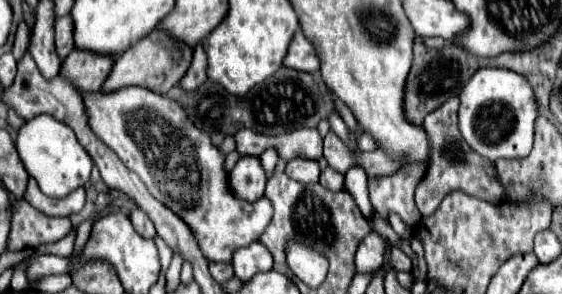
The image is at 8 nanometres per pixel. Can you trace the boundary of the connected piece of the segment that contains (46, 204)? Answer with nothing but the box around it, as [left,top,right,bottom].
[25,179,85,217]

